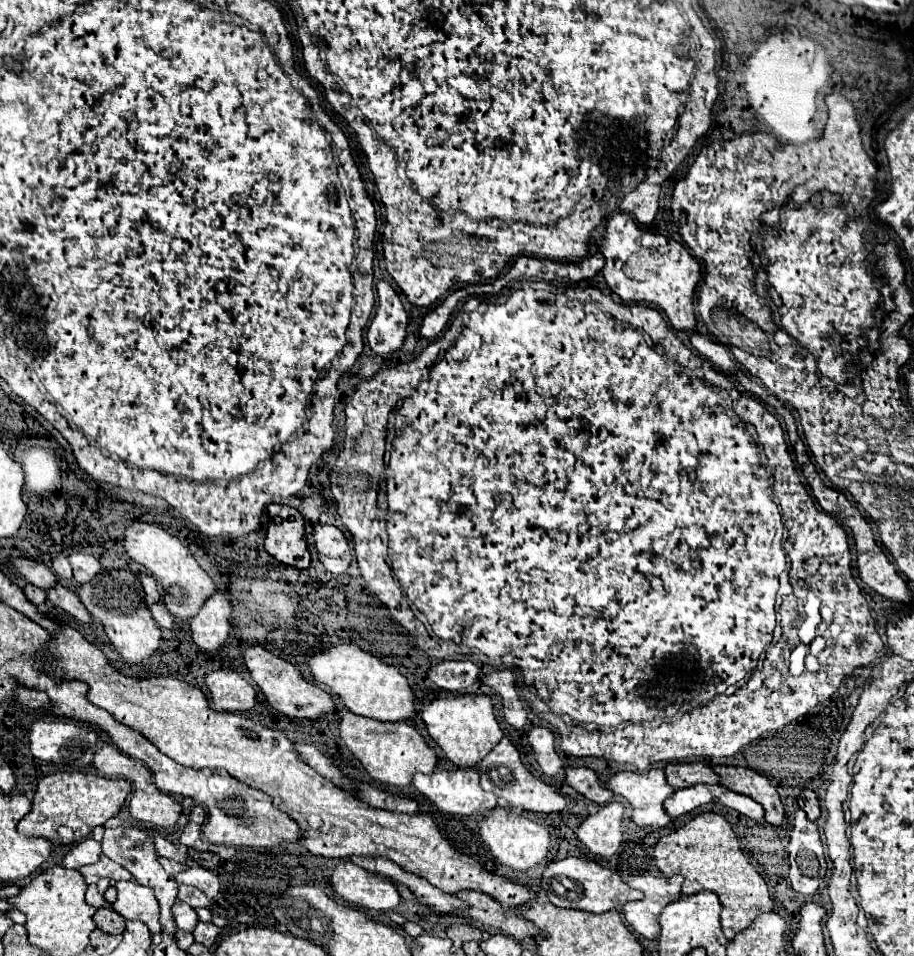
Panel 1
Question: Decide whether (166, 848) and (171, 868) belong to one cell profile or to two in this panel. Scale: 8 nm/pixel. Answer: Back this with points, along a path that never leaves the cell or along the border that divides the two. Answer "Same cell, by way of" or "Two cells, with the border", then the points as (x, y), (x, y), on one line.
Two cells, with the border (158, 856), (174, 859), (178, 862), (189, 862)

